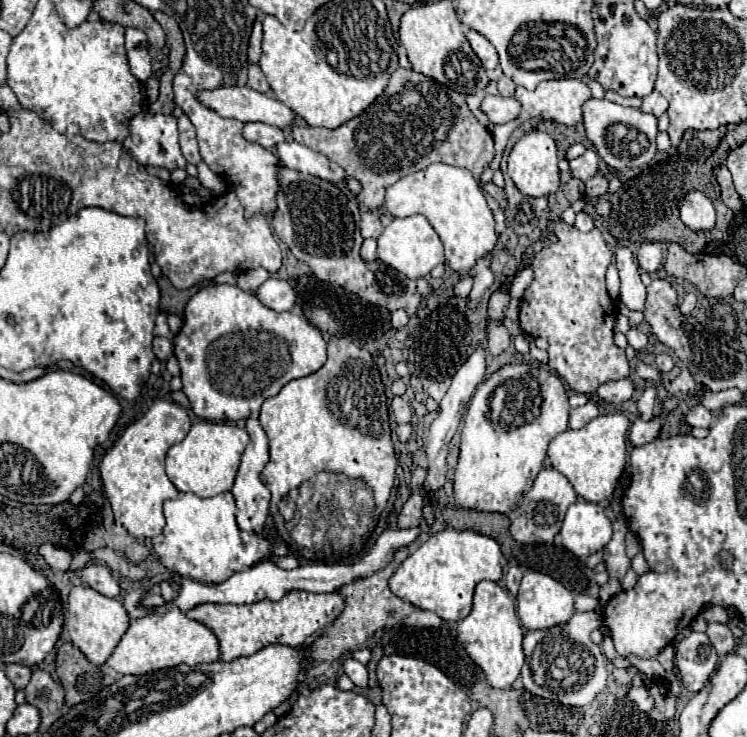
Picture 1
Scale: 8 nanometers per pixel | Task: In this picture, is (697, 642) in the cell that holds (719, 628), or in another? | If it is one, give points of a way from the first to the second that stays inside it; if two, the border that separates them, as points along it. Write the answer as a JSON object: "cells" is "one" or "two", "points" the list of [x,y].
{"cells":"two","points":[[706,633],[709,636],[709,639],[711,640],[711,643],[713,644],[715,651],[718,653],[719,659]]}

